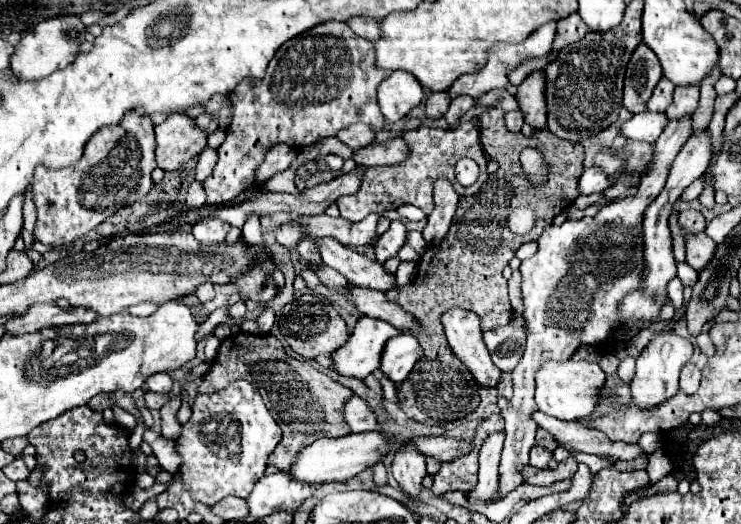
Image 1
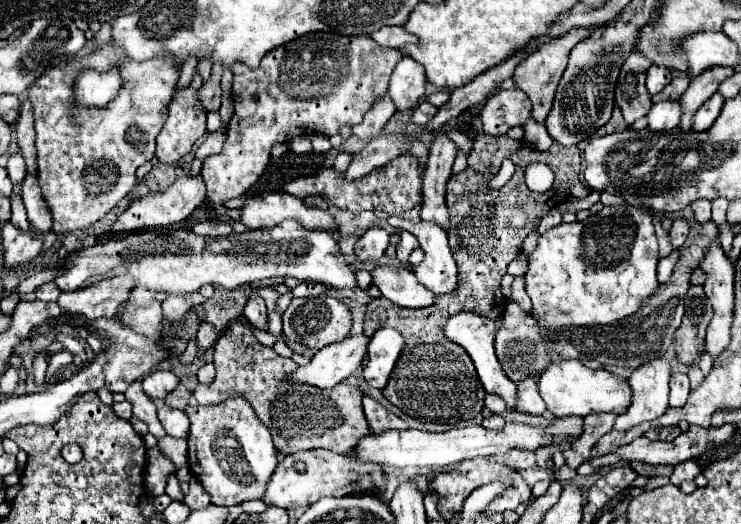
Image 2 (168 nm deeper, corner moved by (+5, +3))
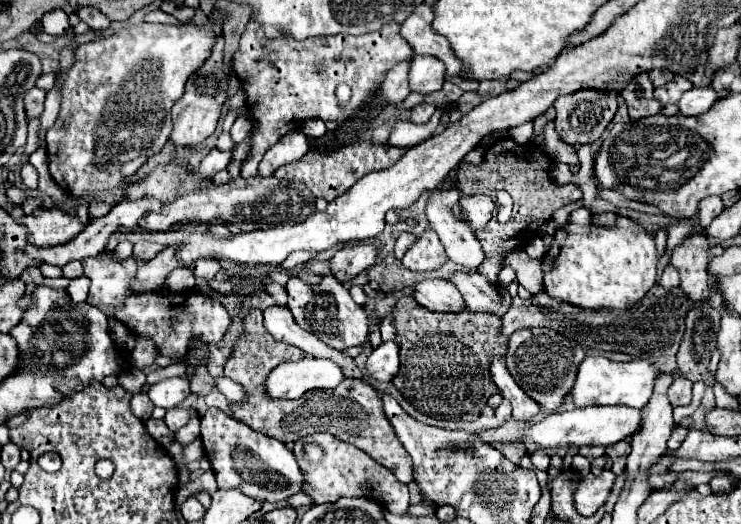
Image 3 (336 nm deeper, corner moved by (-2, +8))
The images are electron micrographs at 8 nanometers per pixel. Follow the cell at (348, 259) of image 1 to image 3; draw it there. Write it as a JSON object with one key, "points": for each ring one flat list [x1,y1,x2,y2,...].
{"points":[[427,279,415,287,413,297,419,305,437,313,461,313,467,309,463,295,443,279]]}

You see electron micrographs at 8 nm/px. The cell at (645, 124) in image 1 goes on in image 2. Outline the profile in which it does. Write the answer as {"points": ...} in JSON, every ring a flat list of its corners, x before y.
{"points":[[656,102,646,114,646,128,648,130,672,130,676,128,676,122,680,122,680,106,678,102]]}

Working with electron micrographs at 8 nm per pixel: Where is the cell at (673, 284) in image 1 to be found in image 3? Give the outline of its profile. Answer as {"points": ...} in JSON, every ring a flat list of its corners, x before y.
{"points":[[673,265,665,267,659,283,661,283,665,289,673,289,673,287,679,285,679,273,675,273,675,267,673,267]]}

